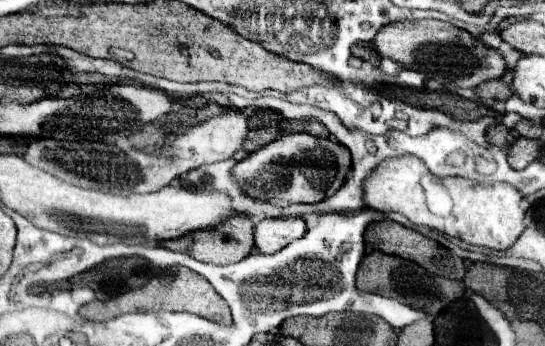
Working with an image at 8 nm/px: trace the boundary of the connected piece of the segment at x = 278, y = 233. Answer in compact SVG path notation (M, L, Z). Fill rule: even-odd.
M300 217L262 219L254 229L254 243L260 253L276 253L288 243L306 233L306 223Z

